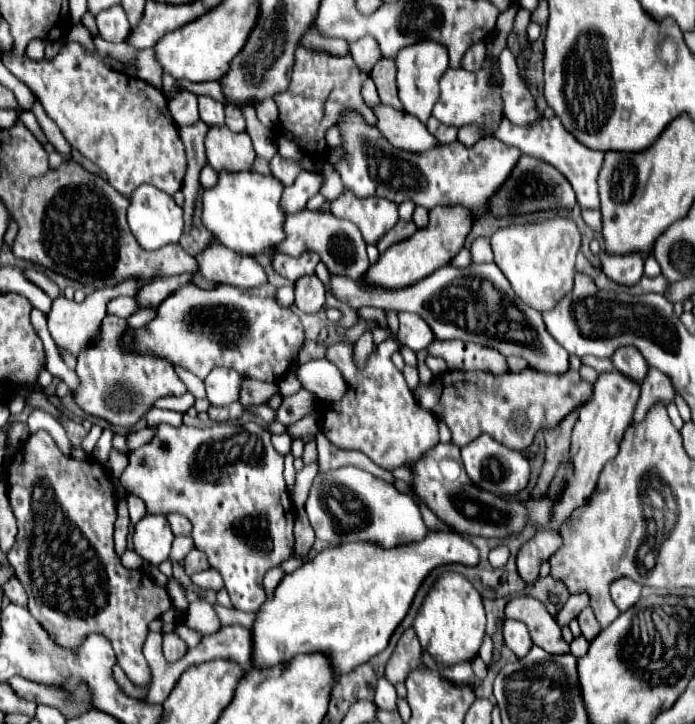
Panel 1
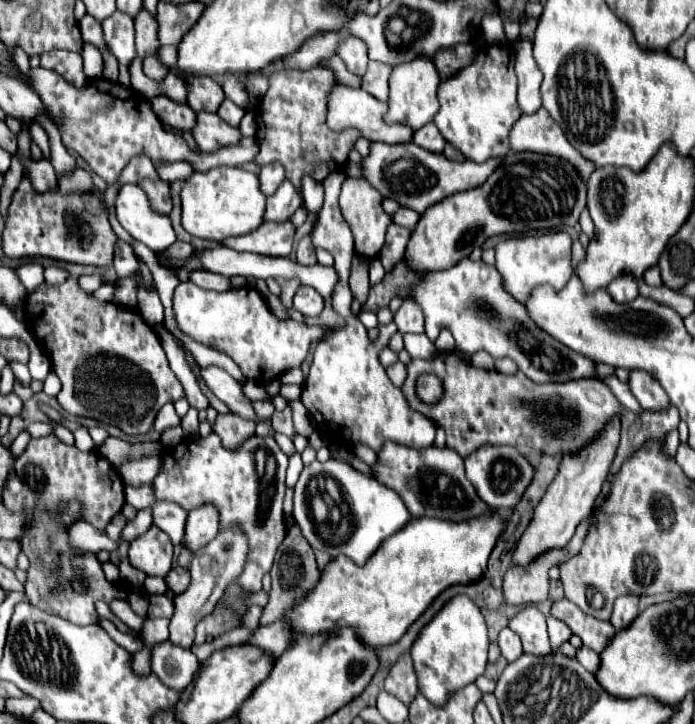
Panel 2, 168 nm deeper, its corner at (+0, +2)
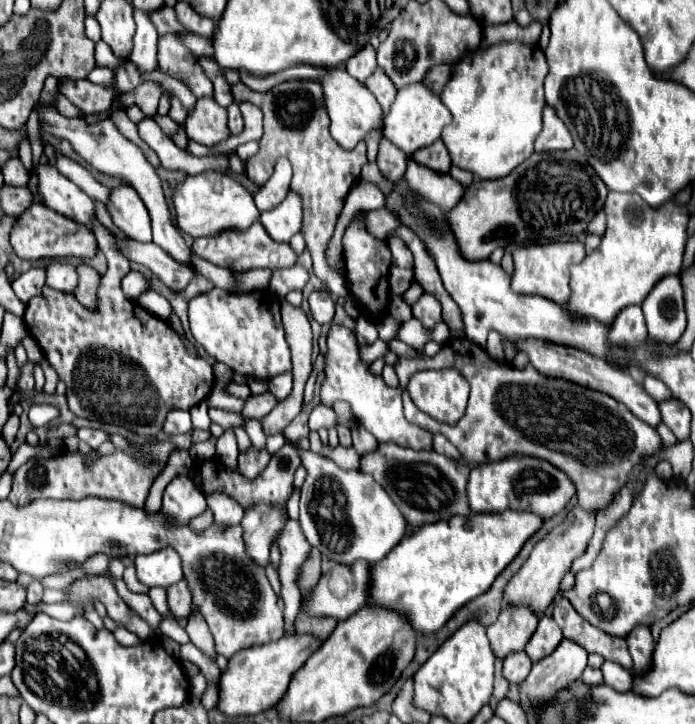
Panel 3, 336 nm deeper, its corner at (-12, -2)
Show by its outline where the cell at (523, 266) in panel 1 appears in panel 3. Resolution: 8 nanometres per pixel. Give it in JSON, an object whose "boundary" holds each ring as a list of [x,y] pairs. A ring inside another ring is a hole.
{"boundary":[[[556,241],[548,245],[520,247],[514,253],[512,289],[524,295],[540,295],[554,303],[566,303],[570,299],[570,267],[584,259],[584,245],[580,241]]]}

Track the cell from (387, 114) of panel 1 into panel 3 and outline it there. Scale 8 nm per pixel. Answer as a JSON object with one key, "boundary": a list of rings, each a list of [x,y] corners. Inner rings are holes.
{"boundary":[[[338,65],[334,69],[328,69],[318,79],[318,83],[322,85],[322,91],[324,91],[326,111],[330,111],[330,121],[332,121],[330,123],[330,133],[340,147],[344,147],[348,151],[354,149],[356,143],[360,139],[364,139],[370,129],[374,129],[382,123],[382,115],[380,115],[382,111],[380,111],[380,105],[376,101],[376,97],[360,81],[350,77],[342,65]]]}

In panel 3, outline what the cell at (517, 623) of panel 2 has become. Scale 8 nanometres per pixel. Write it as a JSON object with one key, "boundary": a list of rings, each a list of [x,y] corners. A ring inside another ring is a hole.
{"boundary":[[[542,615],[538,621],[538,629],[534,631],[532,639],[526,645],[526,655],[532,659],[532,663],[536,663],[546,655],[550,655],[560,641],[562,641],[562,631],[558,623],[552,617]]]}

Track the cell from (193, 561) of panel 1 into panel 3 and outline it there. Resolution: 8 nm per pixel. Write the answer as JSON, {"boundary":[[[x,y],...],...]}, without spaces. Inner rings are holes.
{"boundary":[[[178,581],[176,585],[166,589],[168,595],[168,609],[172,613],[172,617],[180,619],[180,617],[188,617],[192,611],[192,597],[190,597],[190,589],[186,585],[186,581]]]}

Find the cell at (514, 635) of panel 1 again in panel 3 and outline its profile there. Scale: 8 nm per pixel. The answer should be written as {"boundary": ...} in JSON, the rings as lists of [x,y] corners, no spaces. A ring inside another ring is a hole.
{"boundary":[[[524,651],[520,653],[512,653],[504,659],[504,667],[502,667],[502,677],[508,683],[522,683],[528,677],[528,671],[532,667],[532,661],[528,659],[528,655]]]}

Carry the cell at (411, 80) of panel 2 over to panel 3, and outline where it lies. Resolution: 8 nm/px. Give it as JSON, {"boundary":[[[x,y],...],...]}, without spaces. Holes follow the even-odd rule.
{"boundary":[[[412,83],[402,91],[398,91],[388,115],[384,117],[384,137],[410,157],[420,147],[428,147],[436,139],[440,139],[442,129],[450,121],[452,121],[452,115],[442,105],[440,97],[434,95],[428,87],[424,87],[424,83]]]}

